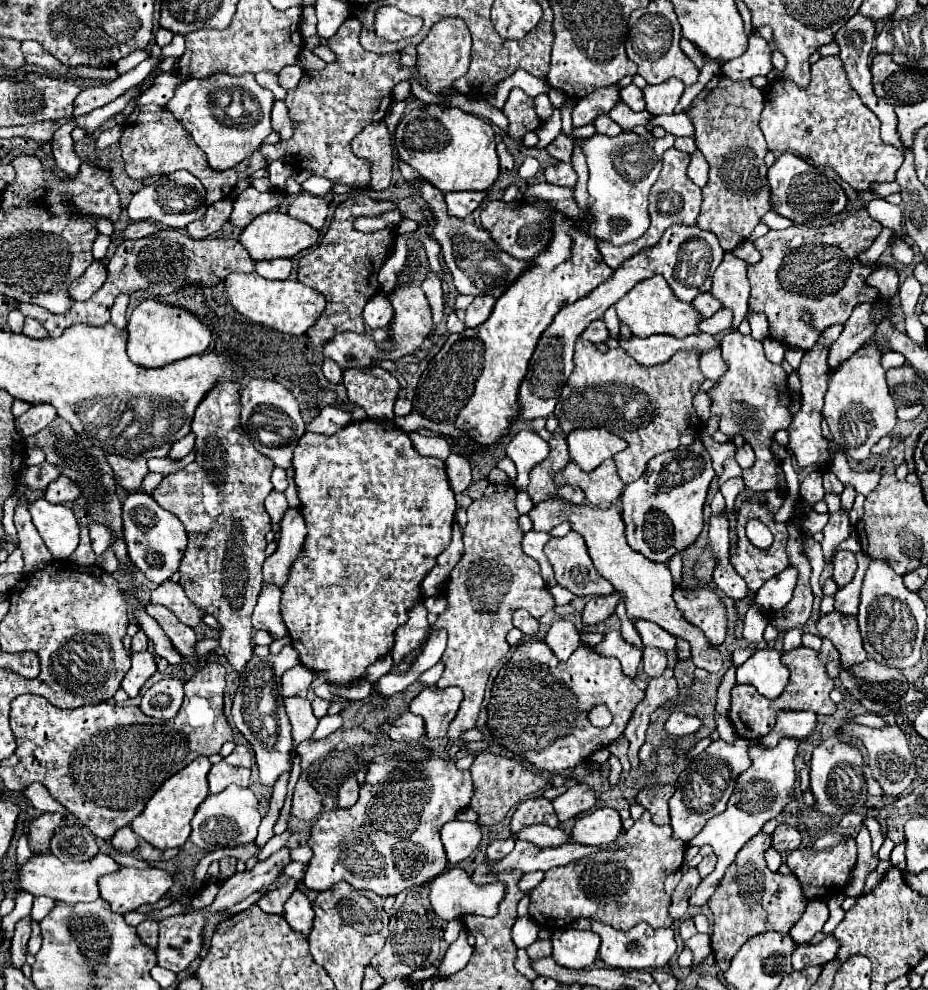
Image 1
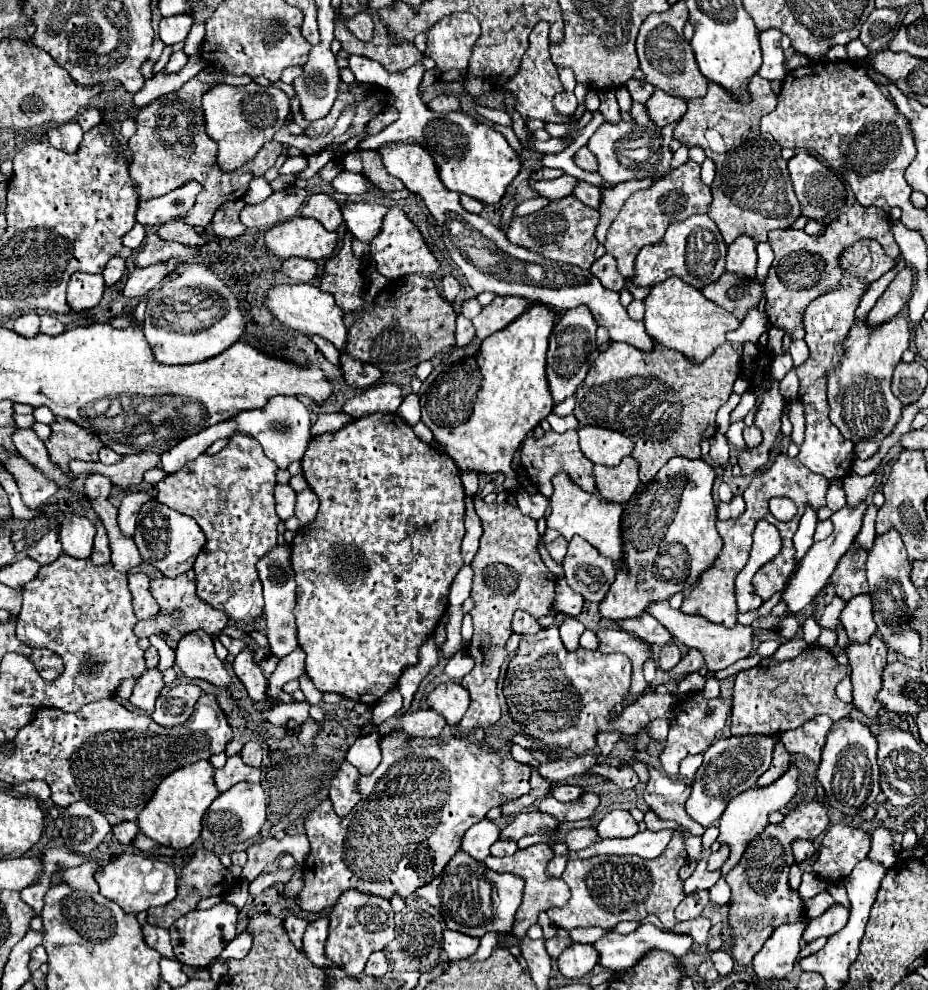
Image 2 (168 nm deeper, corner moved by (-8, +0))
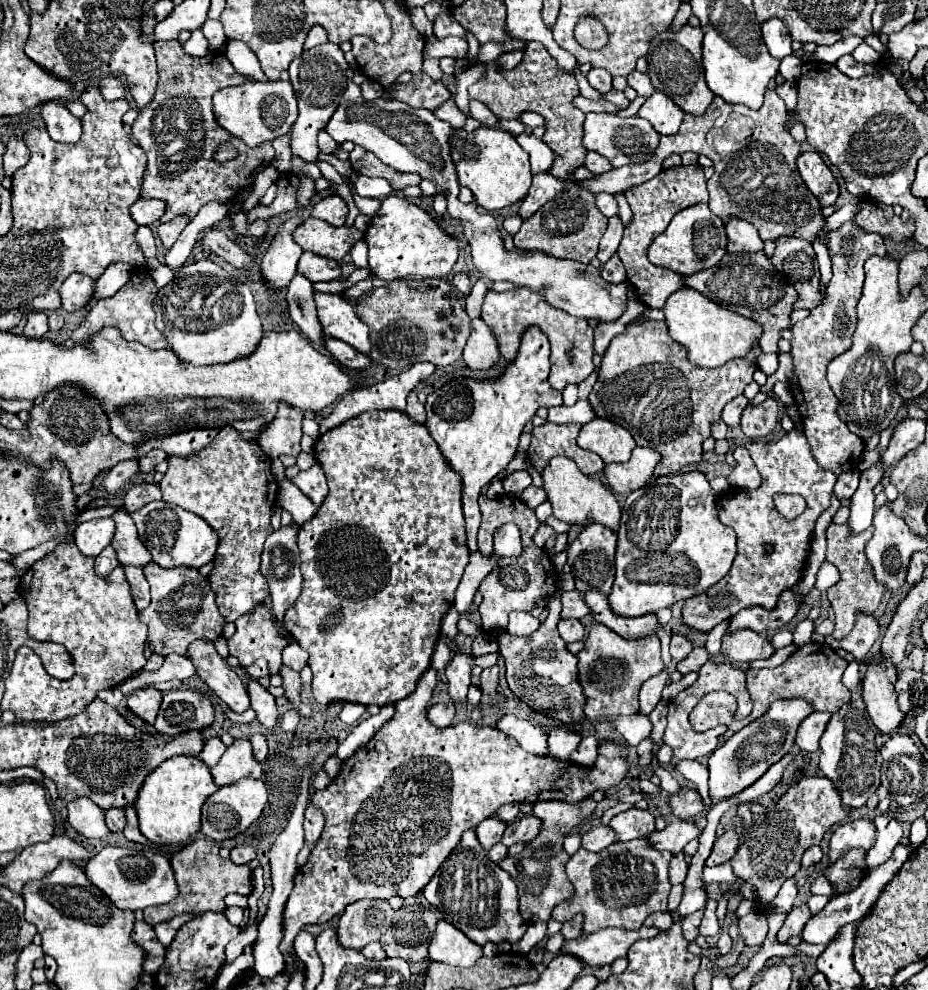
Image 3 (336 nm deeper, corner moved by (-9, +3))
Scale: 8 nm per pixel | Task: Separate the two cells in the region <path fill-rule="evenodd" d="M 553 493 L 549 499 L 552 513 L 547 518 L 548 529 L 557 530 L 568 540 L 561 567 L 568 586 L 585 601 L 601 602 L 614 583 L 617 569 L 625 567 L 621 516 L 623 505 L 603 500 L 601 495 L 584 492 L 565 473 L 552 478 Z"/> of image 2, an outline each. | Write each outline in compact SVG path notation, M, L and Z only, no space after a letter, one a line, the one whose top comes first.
M559 473L552 478L552 484L553 493L549 499L552 513L547 518L548 529L557 530L568 541L576 535L581 536L592 544L601 556L610 558L617 569L624 569L625 550L621 526L623 505L607 502L597 492L584 492L572 483L565 473Z
M578 535L568 541L560 566L568 586L585 601L597 603L606 597L617 574L614 562L601 556L592 544Z

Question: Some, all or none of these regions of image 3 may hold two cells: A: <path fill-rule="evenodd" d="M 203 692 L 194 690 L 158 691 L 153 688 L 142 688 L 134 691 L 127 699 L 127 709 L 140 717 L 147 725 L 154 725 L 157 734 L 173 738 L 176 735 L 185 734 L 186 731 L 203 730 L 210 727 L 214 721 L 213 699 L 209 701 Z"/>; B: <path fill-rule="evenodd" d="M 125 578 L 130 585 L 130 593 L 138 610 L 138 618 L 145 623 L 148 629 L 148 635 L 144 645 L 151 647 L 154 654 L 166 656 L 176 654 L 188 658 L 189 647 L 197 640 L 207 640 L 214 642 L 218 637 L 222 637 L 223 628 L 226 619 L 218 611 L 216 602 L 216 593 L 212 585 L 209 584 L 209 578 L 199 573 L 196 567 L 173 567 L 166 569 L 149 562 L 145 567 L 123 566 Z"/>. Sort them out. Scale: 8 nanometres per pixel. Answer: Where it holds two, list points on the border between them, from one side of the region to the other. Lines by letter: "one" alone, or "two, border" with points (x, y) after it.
A: two, border (162, 693), (158, 709), (154, 724)
B: two, border (142, 568), (149, 588), (150, 601), (146, 607), (138, 610)

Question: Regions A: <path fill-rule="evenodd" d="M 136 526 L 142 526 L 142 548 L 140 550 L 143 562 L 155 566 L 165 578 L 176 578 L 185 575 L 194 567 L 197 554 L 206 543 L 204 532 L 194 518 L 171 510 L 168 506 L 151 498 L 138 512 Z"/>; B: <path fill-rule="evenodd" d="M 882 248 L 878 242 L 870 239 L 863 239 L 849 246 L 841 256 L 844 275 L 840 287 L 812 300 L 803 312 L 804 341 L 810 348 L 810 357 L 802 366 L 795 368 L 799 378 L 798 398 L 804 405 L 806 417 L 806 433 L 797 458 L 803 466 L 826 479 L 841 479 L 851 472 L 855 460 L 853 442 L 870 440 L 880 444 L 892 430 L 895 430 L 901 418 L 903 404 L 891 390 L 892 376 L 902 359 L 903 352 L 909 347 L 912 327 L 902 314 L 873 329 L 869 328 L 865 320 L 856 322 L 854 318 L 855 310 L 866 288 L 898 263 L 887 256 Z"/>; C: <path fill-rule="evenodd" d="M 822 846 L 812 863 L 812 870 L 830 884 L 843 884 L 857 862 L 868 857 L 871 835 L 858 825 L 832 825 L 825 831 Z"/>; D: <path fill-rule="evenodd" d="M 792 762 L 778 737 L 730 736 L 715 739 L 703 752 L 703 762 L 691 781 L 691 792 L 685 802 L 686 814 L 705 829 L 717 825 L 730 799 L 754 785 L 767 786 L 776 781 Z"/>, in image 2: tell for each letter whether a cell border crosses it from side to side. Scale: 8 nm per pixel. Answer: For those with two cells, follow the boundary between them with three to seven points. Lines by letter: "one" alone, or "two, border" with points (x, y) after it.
A: one
B: two, border (855, 321), (843, 340), (843, 353), (838, 363), (826, 375), (828, 419), (852, 443)
C: one
D: two, border (777, 739), (772, 749), (769, 766), (757, 778), (756, 784)

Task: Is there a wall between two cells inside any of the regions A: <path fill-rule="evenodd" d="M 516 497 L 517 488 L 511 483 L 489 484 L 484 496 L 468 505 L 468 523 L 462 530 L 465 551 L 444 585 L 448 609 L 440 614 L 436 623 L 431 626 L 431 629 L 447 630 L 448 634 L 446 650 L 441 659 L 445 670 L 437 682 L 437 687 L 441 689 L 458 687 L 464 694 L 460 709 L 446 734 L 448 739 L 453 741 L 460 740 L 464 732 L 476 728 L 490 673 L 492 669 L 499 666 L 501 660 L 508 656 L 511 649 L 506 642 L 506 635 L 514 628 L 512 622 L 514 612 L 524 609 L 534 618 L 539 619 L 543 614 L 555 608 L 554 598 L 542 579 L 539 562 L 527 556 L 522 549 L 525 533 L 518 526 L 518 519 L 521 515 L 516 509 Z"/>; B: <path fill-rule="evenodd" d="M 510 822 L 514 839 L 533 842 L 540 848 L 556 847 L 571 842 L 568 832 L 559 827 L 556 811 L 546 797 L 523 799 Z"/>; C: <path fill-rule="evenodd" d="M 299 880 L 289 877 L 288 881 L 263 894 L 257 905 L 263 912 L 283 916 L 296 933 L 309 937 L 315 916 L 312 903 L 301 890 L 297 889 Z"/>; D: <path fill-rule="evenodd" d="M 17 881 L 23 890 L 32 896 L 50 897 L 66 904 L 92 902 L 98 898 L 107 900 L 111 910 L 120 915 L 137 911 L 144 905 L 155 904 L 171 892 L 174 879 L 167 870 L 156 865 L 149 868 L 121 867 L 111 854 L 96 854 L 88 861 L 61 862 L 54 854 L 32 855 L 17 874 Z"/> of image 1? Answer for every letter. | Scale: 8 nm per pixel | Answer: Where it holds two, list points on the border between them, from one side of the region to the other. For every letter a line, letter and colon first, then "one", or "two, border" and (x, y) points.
A: one
B: two, border (558, 827), (545, 824), (526, 825), (513, 835)
C: two, border (296, 888), (283, 904), (283, 916)
D: two, border (121, 869), (117, 869), (112, 873), (106, 873), (96, 881), (96, 888), (101, 897)

